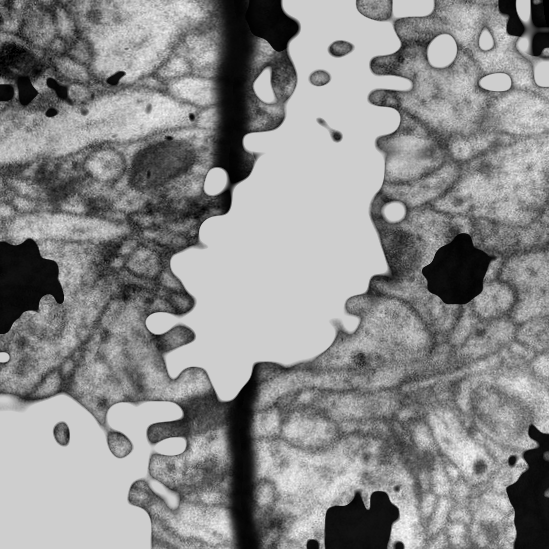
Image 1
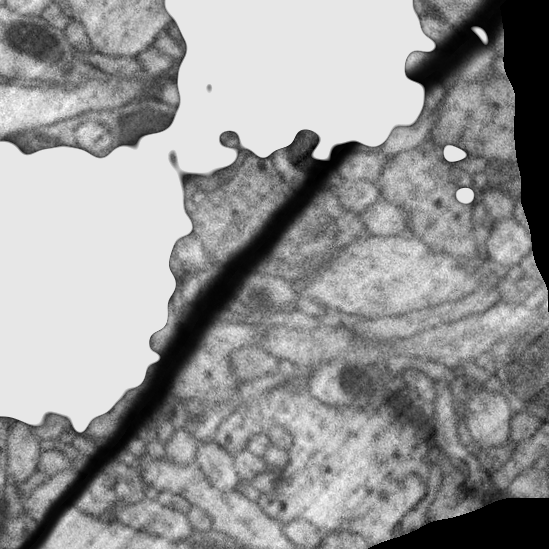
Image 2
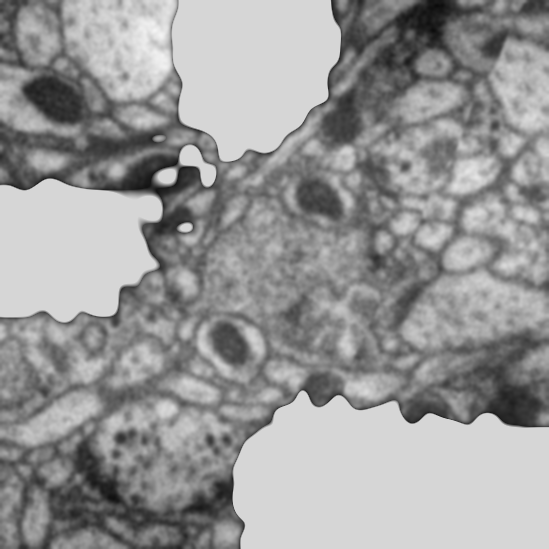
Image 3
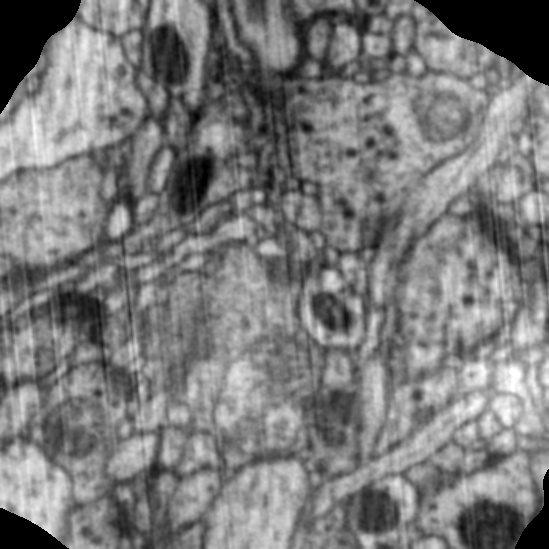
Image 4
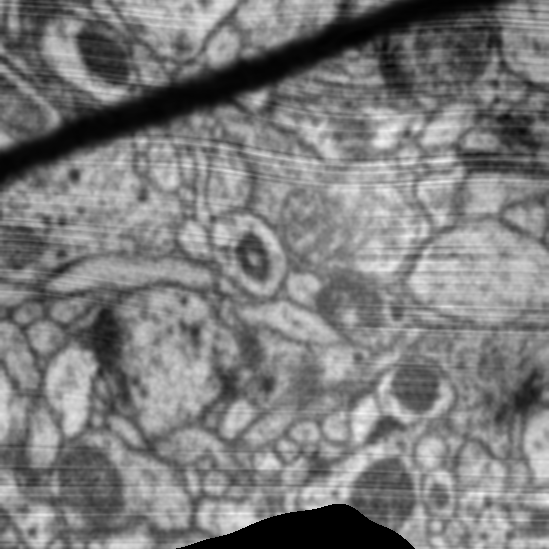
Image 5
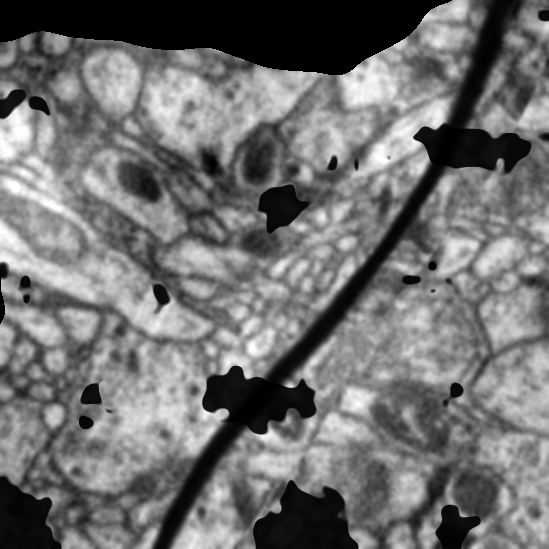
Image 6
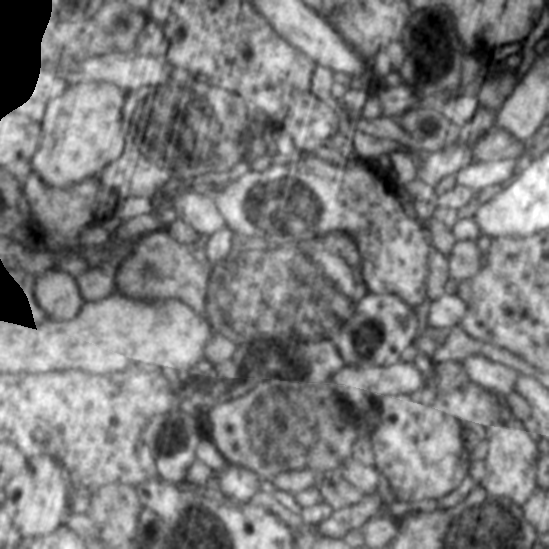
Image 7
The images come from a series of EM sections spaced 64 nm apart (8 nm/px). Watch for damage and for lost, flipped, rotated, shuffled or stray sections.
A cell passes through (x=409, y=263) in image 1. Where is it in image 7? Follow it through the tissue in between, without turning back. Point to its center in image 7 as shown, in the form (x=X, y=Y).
(x=94, y=284)

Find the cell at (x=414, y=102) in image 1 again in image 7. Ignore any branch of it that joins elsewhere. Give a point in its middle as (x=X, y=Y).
(x=82, y=131)

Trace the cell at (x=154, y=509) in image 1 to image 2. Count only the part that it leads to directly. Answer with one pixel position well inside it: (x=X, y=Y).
(x=232, y=513)

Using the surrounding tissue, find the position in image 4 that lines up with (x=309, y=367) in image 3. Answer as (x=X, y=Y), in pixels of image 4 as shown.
(x=321, y=386)

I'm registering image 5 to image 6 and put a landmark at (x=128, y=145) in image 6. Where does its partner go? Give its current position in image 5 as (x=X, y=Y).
(x=94, y=17)

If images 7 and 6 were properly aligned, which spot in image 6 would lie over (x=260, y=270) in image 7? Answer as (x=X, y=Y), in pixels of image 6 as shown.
(x=426, y=317)

